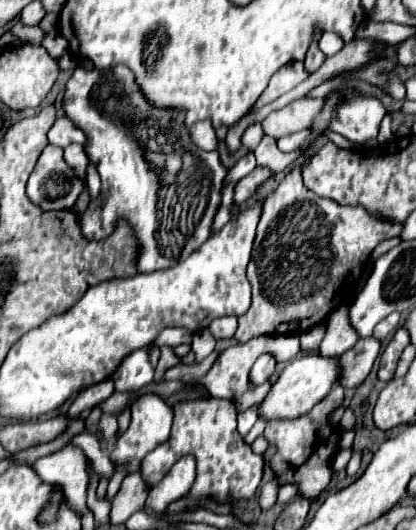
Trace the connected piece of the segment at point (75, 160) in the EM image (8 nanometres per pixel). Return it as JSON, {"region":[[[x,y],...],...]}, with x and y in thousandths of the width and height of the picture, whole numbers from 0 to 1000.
{"region":[[[171,272],[156,279],[156,306],[166,313],[175,313],[175,321],[185,321],[185,332],[195,340],[204,340],[204,325],[214,313],[214,298],[204,291],[204,279],[195,272]]]}

